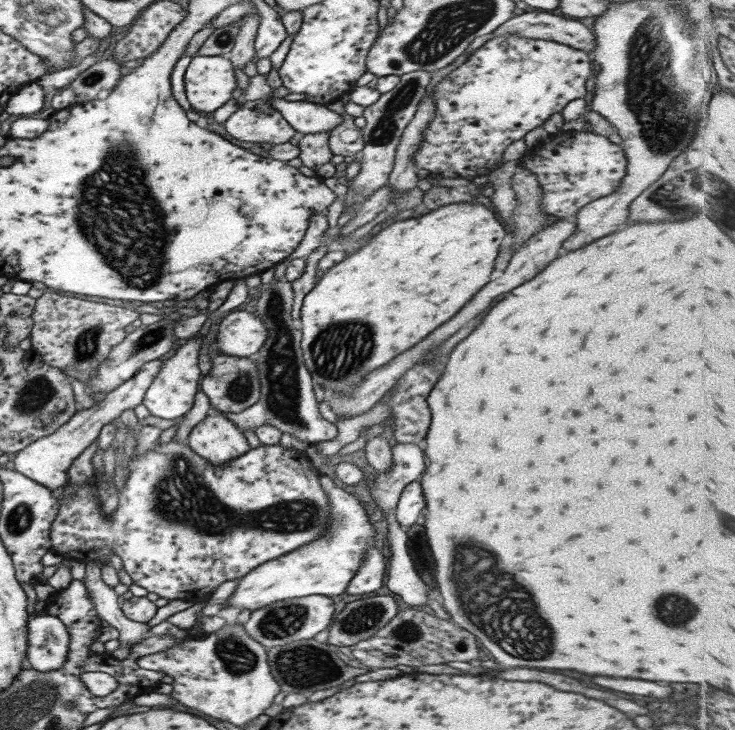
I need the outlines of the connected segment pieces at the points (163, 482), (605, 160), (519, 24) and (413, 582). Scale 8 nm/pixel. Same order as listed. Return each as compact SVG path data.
M172 440L166 444L157 443L154 446L154 450L146 452L142 456L140 454L134 456L132 460L129 460L128 464L129 477L121 487L123 488L121 492L118 493L118 510L112 514L111 518L104 515L101 509L102 504L96 503L95 497L90 490L92 488L91 482L79 485L76 495L69 500L62 500L60 495L62 488L69 486L70 480L64 486L60 486L60 488L53 491L61 506L50 531L52 549L65 558L86 564L91 562L108 563L110 554L115 553L122 559L123 568L130 575L133 583L146 588L148 592L158 594L161 602L178 599L188 601L190 604L201 602L226 580L239 580L258 565L274 560L274 558L285 556L290 552L295 552L299 550L300 546L304 546L308 542L314 542L318 536L326 534L325 526L328 523L329 497L324 491L322 483L320 483L320 473L314 468L313 463L304 451L288 450L279 444L272 446L261 444L257 448L250 448L240 458L232 458L232 462L228 462L224 466L214 466L212 462L208 462L199 454L196 454L187 443Z
M562 131L549 142L528 151L523 157L523 168L528 168L542 188L540 208L552 216L571 218L583 206L612 194L626 174L627 158L623 147L613 144L609 136L592 132Z
M535 10L514 15L494 32L493 38L498 36L522 36L558 42L588 54L594 53L597 48L596 36L588 26L576 19L554 15L548 11Z
M388 512L384 515L388 521L387 538L391 544L392 556L390 556L390 564L388 564L388 580L386 586L390 592L400 596L401 604L405 607L420 608L427 604L428 598L433 593L424 584L418 576L418 570L414 568L414 562L410 560L408 552L406 552L406 532L402 530L401 524L398 523L393 513Z

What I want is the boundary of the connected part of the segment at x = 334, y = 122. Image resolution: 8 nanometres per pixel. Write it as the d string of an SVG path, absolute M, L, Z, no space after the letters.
M272 99L272 106L280 111L285 121L292 125L302 136L330 132L342 124L342 115L326 107L326 105L303 101L287 101Z

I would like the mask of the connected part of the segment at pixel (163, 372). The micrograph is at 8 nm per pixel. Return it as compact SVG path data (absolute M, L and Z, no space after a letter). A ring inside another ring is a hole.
M202 336L188 340L174 352L174 355L163 360L159 374L154 378L144 396L143 405L152 416L174 420L192 410L196 392L200 389L202 375L198 367L198 354L202 346Z

